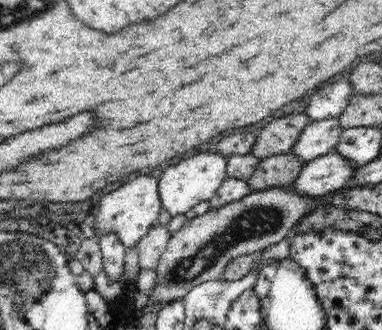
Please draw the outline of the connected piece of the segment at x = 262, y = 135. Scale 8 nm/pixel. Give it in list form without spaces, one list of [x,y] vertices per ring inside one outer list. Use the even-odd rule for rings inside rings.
[[[297,112],[281,116],[266,124],[257,136],[251,153],[266,158],[293,150],[304,127],[310,122],[308,113]]]

